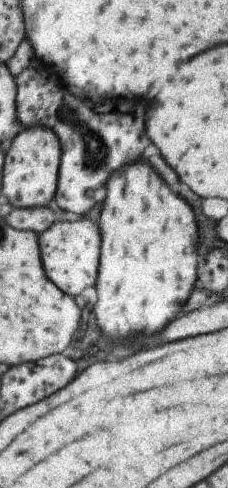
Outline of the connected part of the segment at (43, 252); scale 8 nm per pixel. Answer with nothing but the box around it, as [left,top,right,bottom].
[37,219,100,296]

